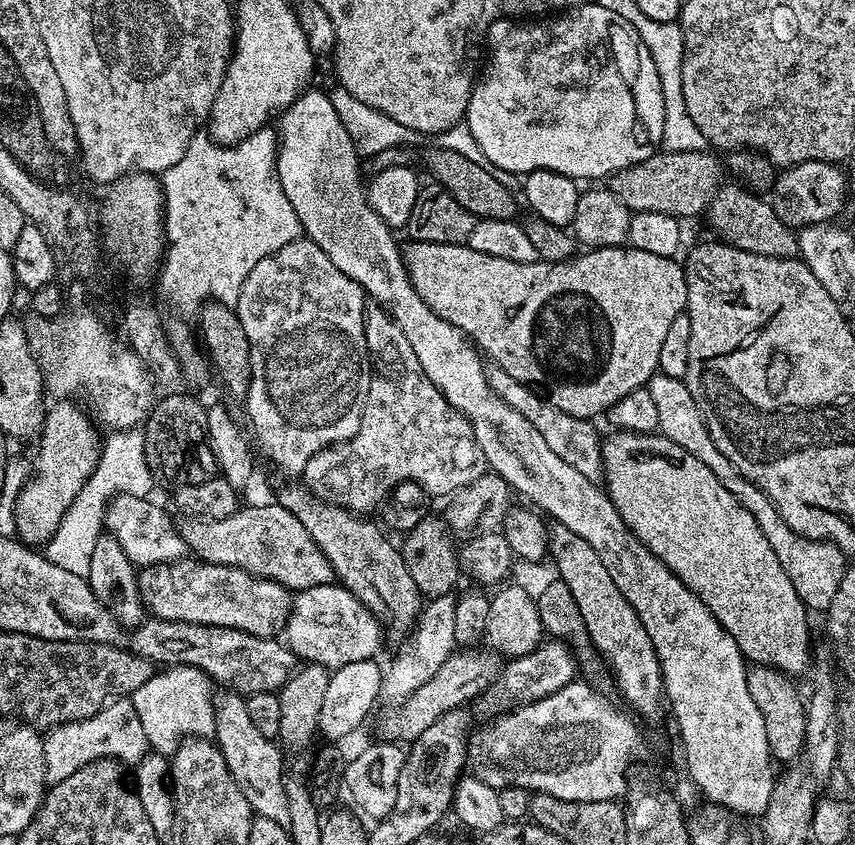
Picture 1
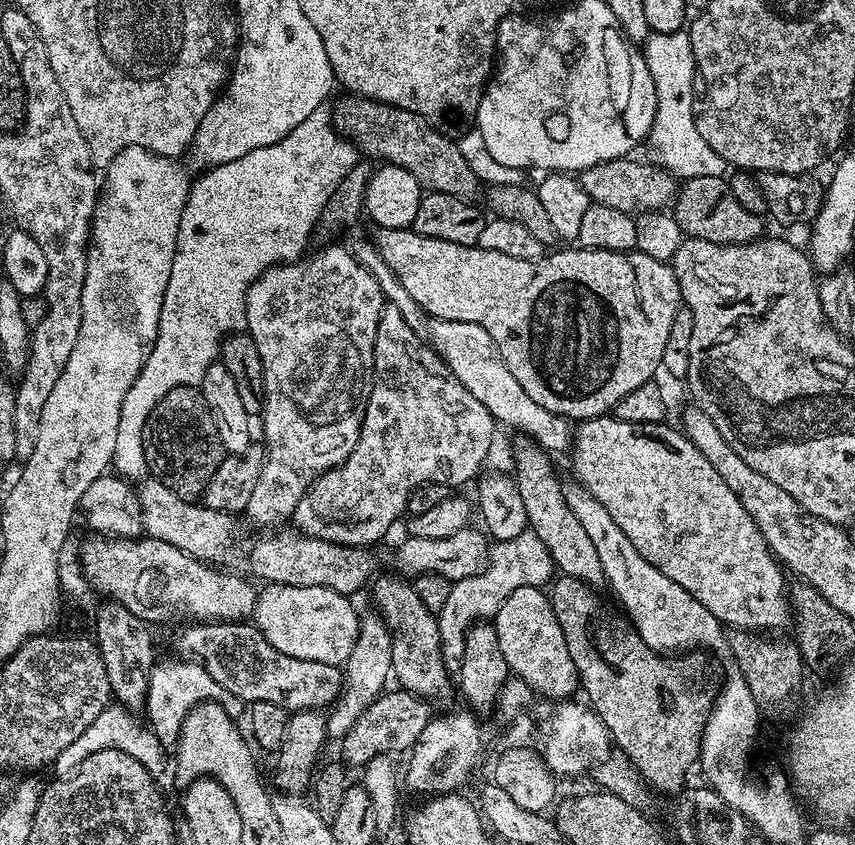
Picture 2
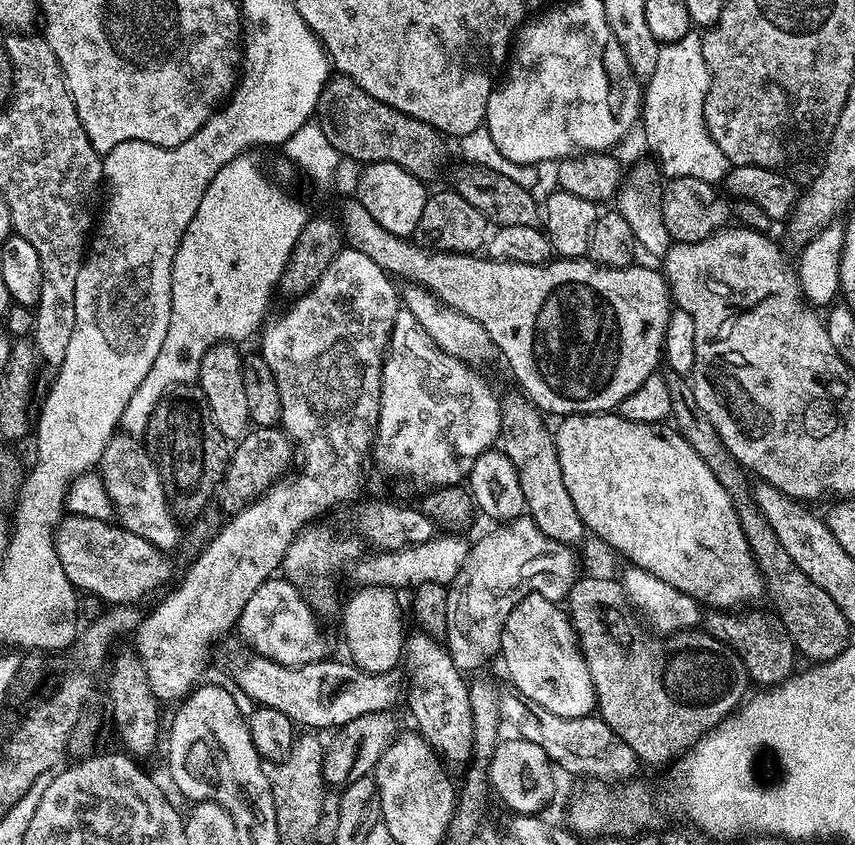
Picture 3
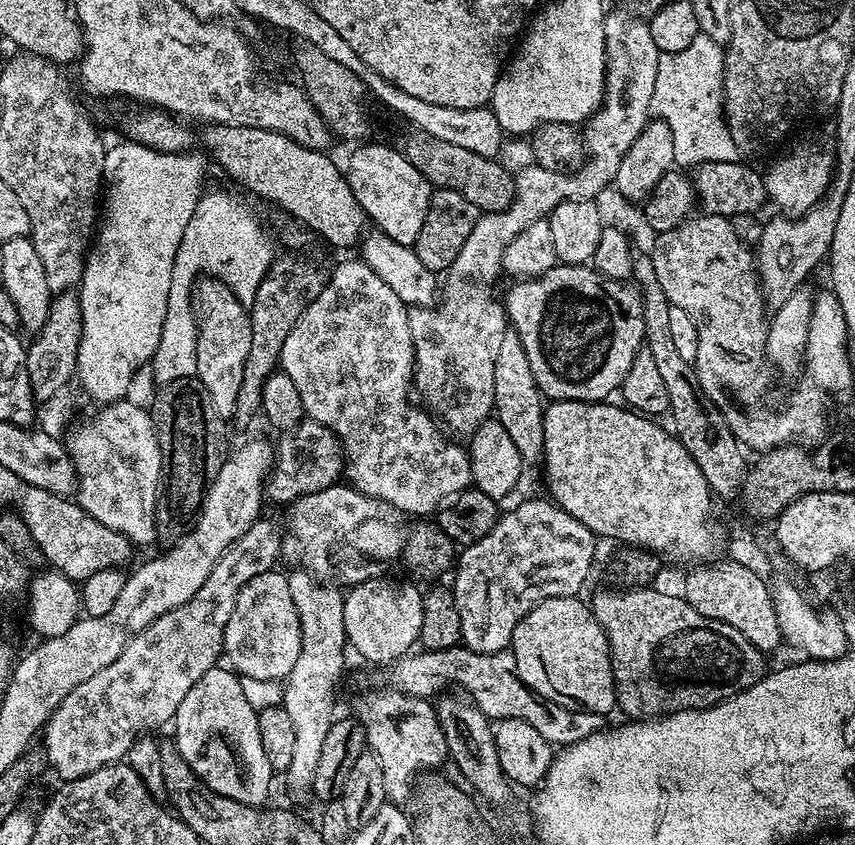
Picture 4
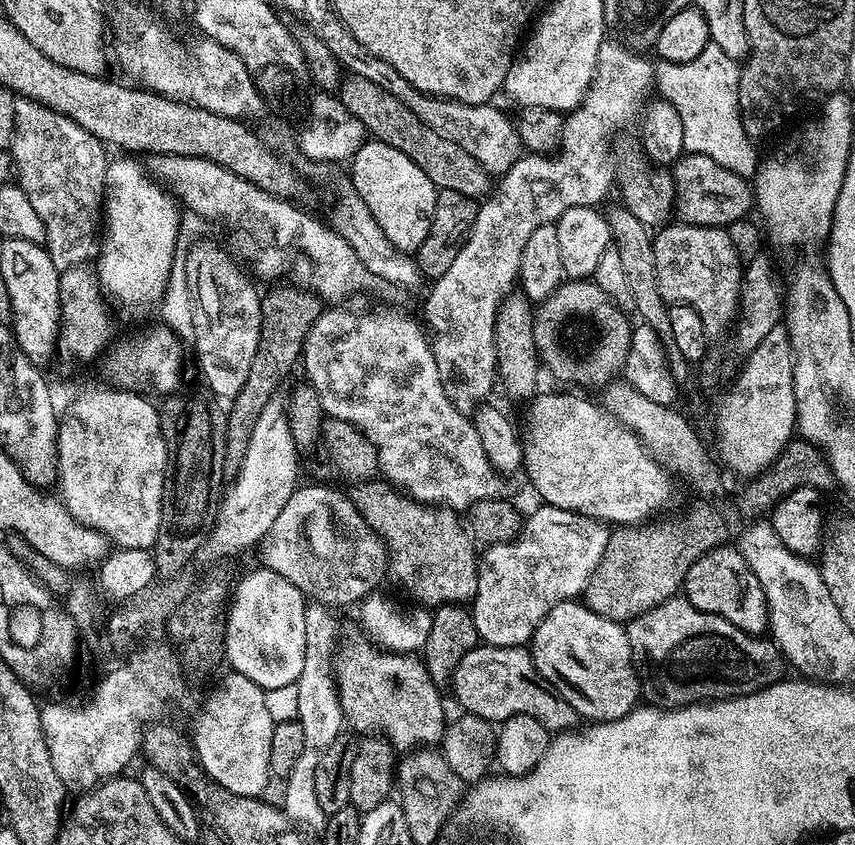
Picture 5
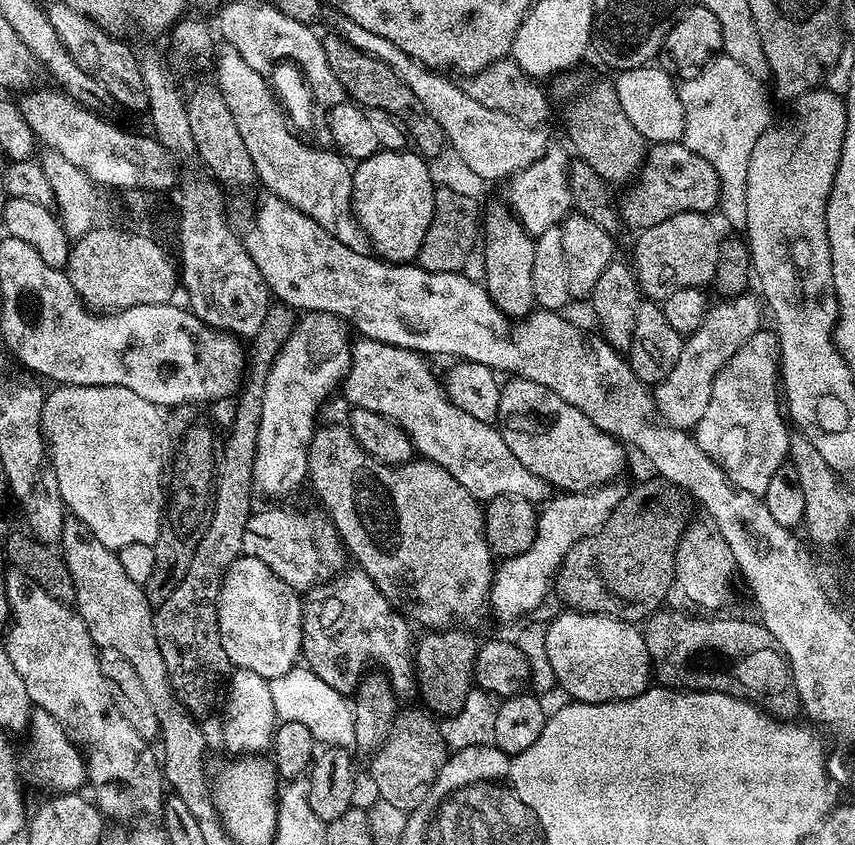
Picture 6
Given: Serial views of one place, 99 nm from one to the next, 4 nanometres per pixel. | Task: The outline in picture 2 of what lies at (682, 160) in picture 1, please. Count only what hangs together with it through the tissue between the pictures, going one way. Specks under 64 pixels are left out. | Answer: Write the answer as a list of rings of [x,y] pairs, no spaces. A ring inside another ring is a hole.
[[[625,158],[602,162],[598,166],[590,166],[579,173],[578,179],[582,190],[586,190],[589,201],[602,206],[614,206],[614,210],[622,210],[629,214],[651,213],[653,210],[664,210],[675,201],[678,191],[677,177],[665,168],[649,164],[643,159]]]

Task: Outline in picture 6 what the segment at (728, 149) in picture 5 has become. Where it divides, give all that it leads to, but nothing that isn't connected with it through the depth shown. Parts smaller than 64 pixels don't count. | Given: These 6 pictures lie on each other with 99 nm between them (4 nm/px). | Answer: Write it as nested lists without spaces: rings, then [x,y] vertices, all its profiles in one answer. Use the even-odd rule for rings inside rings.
[[[723,54],[719,56],[715,56],[714,59],[712,59],[712,61],[709,62],[708,65],[706,65],[706,67],[704,67],[704,69],[699,72],[699,74],[697,74],[697,76],[690,76],[690,77],[681,79],[678,84],[680,96],[681,96],[681,102],[682,102],[682,110],[685,111],[685,130],[684,130],[682,142],[690,150],[694,150],[694,154],[698,154],[702,158],[706,158],[706,162],[710,162],[710,166],[714,166],[714,170],[716,171],[716,173],[718,174],[718,178],[720,179],[720,203],[718,205],[719,211],[721,210],[724,211],[725,218],[728,219],[729,222],[732,223],[734,227],[736,227],[736,228],[733,228],[736,230],[743,230],[744,227],[746,226],[746,170],[748,167],[750,167],[750,154],[754,150],[754,142],[758,142],[758,138],[760,137],[760,135],[762,135],[762,133],[764,133],[765,130],[768,129],[768,127],[773,123],[773,120],[774,120],[774,115],[772,116],[772,108],[770,105],[768,105],[769,93],[766,91],[766,88],[765,88],[766,93],[764,93],[764,88],[760,84],[763,84],[761,77],[756,76],[750,70],[746,70],[746,66],[742,66],[742,62],[734,62],[734,58],[730,58],[729,56],[725,56]]]

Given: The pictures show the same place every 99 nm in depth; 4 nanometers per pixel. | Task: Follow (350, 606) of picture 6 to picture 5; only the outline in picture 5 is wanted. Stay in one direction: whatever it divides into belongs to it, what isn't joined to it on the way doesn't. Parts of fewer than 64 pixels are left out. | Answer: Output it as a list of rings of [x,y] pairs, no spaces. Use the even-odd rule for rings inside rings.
[[[368,644],[358,645],[353,656],[340,654],[334,660],[336,688],[347,727],[366,734],[377,724],[384,728],[388,742],[394,746],[430,746],[439,741],[446,727],[444,700],[423,659],[407,652],[377,650]]]

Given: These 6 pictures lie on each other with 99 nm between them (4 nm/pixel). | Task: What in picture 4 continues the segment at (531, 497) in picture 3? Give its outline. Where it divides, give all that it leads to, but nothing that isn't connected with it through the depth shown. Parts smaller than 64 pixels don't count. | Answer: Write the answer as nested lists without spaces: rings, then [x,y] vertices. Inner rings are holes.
[[[514,334],[502,339],[494,364],[494,416],[506,426],[514,446],[518,446],[518,454],[525,462],[539,461],[544,451],[544,410],[540,387],[534,382],[534,370],[530,370],[530,358],[522,346],[522,342]]]

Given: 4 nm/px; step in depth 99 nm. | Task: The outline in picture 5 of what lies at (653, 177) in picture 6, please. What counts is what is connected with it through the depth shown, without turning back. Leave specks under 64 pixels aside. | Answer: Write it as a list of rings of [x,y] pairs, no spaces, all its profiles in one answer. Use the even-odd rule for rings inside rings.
[[[693,152],[684,154],[671,165],[670,175],[676,186],[674,216],[681,224],[724,228],[736,220],[745,219],[753,211],[753,185],[745,177],[734,174],[734,170],[718,166],[714,158]]]

